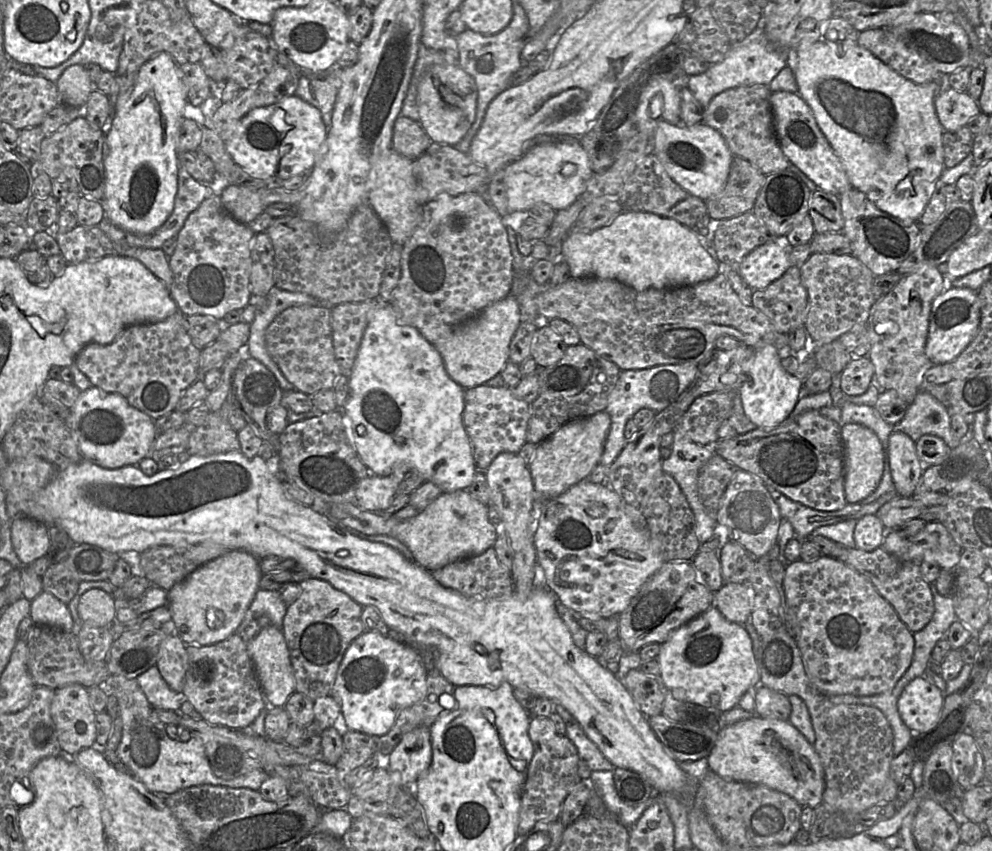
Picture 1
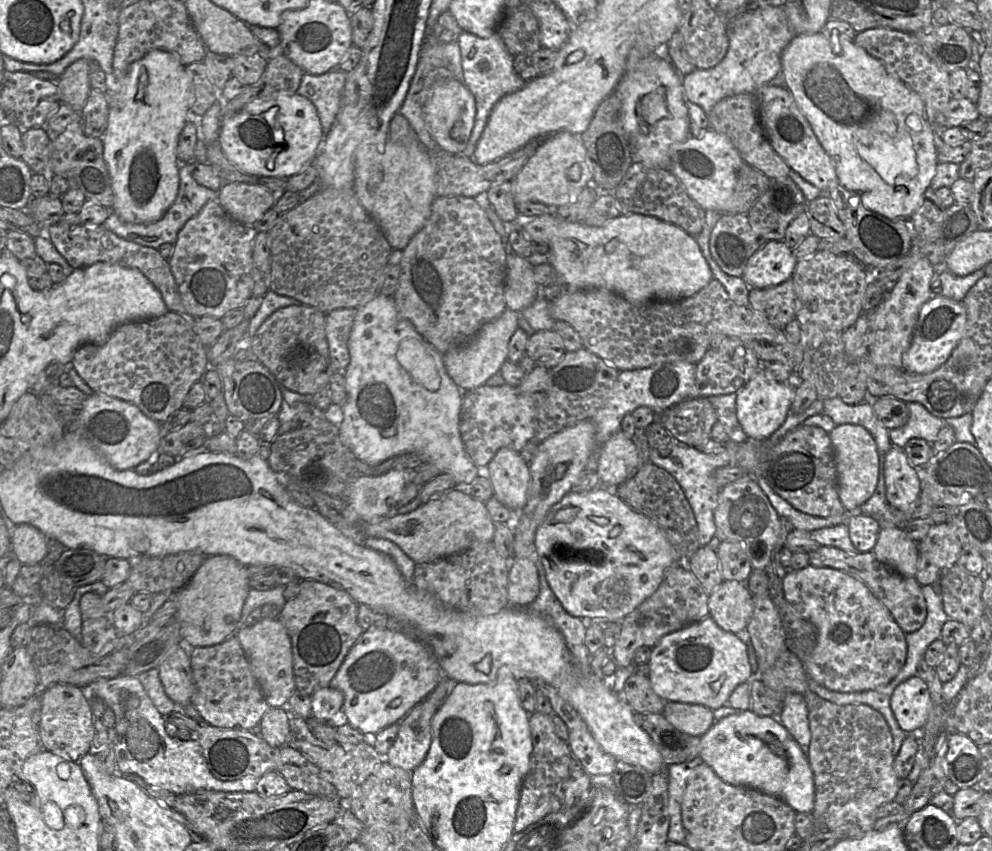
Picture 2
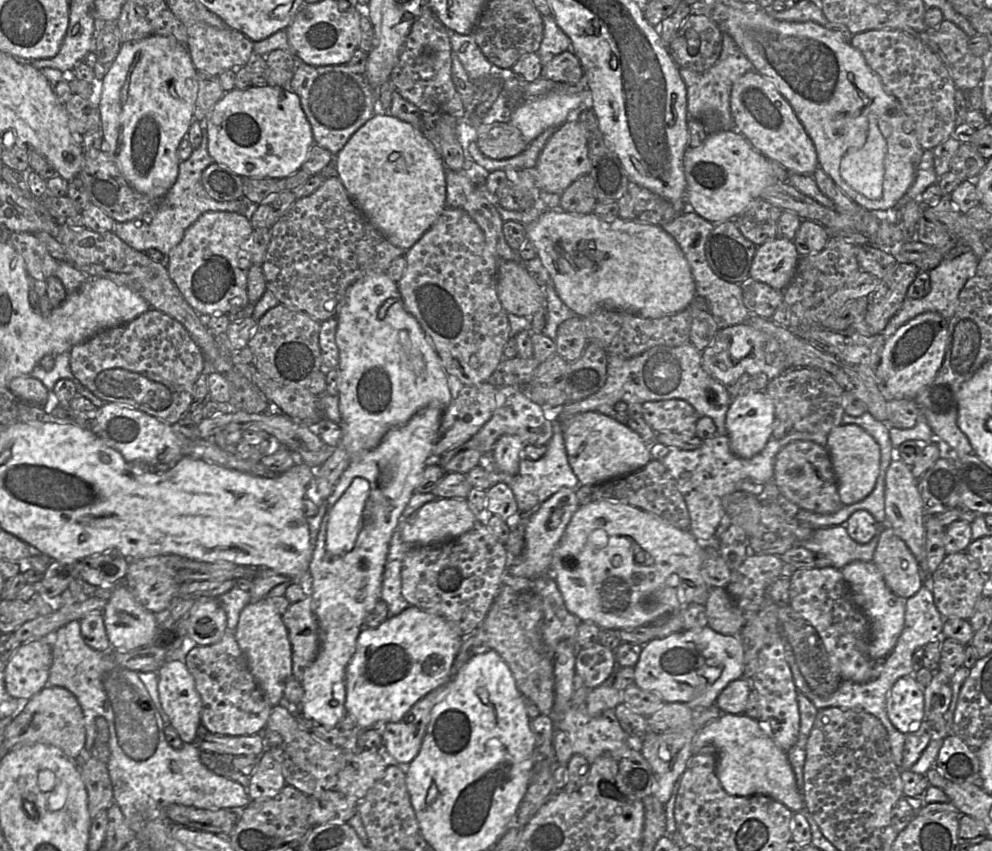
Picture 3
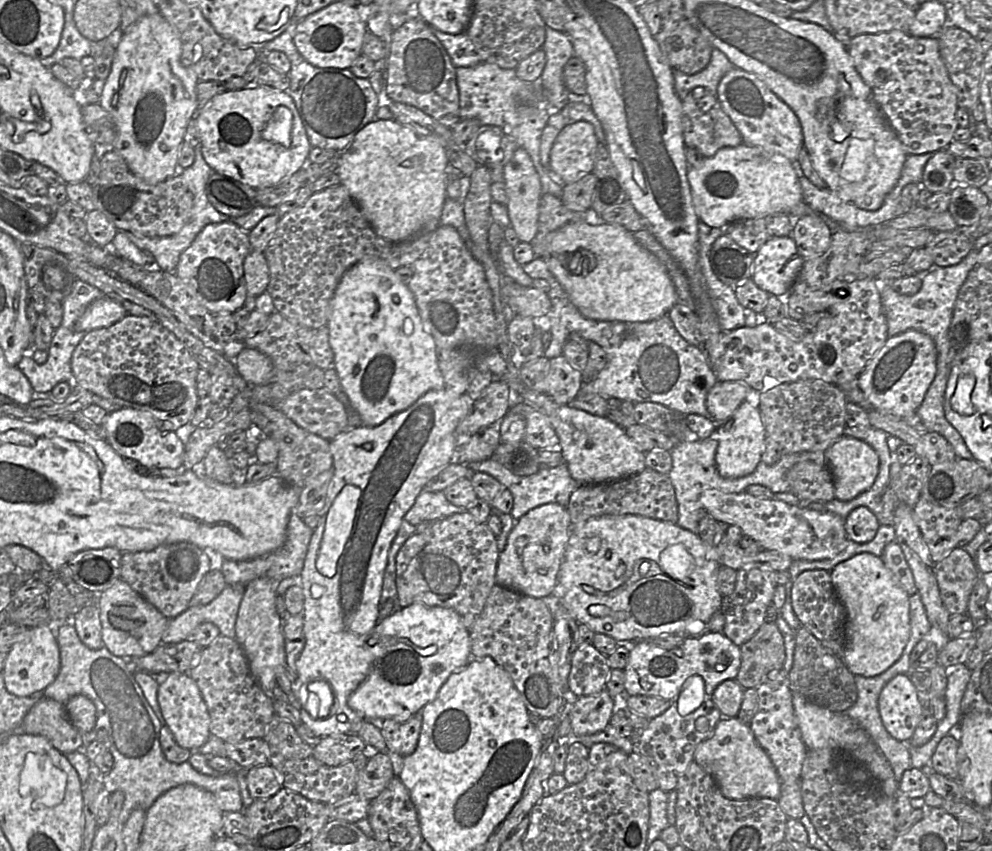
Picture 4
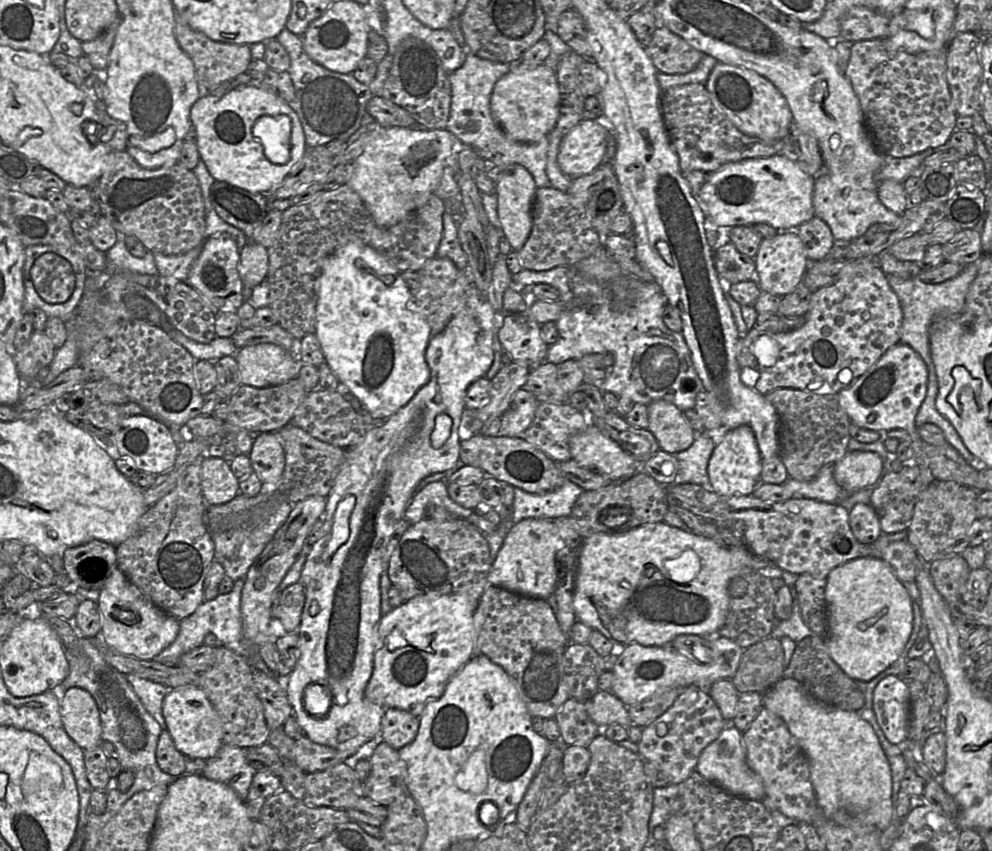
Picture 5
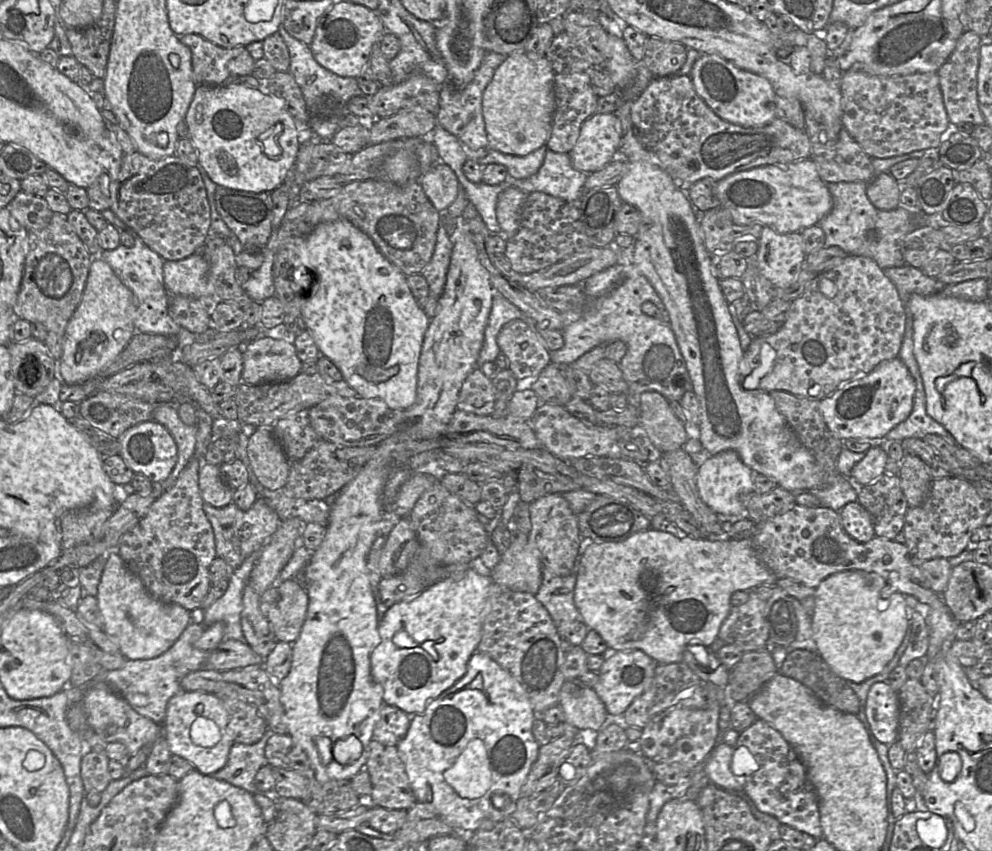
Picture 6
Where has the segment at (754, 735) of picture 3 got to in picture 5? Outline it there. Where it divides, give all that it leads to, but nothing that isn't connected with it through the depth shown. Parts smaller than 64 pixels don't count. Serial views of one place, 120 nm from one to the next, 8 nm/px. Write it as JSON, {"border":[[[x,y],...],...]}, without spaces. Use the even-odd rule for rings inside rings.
{"border":[[[728,723],[719,736],[701,752],[695,770],[702,777],[734,796],[756,801],[765,798],[761,777],[747,765],[742,732],[731,723]]]}

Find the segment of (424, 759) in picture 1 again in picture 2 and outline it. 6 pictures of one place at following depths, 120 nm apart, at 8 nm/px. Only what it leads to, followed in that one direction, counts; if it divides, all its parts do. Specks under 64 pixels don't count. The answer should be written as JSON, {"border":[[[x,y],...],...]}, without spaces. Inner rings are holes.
{"border":[[[443,677],[436,688],[399,722],[397,737],[385,757],[387,762],[411,773],[424,761],[431,745],[432,718],[457,683],[454,679]]]}

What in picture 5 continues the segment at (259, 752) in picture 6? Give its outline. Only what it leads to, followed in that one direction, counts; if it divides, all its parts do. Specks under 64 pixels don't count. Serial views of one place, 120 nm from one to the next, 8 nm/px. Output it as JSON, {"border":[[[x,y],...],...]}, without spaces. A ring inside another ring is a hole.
{"border":[[[224,743],[215,757],[206,760],[202,775],[228,785],[245,802],[256,772],[247,762],[245,748]]]}

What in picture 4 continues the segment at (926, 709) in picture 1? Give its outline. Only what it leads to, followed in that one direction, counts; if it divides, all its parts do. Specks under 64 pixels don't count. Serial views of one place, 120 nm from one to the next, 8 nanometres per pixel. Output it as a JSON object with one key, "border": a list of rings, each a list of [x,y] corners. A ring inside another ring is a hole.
{"border":[[[898,674],[882,688],[878,709],[885,729],[898,741],[909,742],[922,721],[918,690],[908,674]]]}

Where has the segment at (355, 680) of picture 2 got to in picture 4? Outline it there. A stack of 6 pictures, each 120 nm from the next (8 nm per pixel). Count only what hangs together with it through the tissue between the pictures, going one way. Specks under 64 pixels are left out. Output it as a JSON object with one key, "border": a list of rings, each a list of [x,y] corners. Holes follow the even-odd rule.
{"border":[[[412,604],[399,608],[390,616],[381,619],[367,640],[373,653],[370,673],[352,692],[348,705],[367,720],[390,718],[406,722],[423,707],[432,702],[449,676],[462,669],[471,660],[471,639],[461,616],[453,609],[424,604]]]}

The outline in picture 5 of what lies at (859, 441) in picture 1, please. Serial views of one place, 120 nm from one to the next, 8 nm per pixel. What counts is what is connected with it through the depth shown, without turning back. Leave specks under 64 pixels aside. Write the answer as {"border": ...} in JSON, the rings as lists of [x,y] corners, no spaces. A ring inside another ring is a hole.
{"border":[[[847,452],[834,464],[834,478],[847,492],[856,492],[876,483],[882,468],[882,458],[876,452]]]}

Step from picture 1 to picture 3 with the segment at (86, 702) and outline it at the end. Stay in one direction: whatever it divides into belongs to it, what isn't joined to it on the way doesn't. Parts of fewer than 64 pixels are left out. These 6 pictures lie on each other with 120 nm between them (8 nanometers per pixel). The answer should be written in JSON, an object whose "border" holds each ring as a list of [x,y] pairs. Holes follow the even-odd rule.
{"border":[[[45,686],[23,702],[4,732],[4,747],[12,750],[24,745],[43,743],[60,748],[70,759],[76,759],[85,748],[86,729],[81,706],[72,692],[60,686]]]}

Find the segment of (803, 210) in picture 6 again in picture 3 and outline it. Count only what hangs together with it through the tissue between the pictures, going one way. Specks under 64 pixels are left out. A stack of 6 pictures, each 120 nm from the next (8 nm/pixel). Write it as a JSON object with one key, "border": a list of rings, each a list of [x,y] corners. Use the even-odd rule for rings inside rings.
{"border":[[[719,131],[707,135],[703,145],[688,147],[684,173],[688,207],[714,225],[735,220],[767,186],[781,182],[773,173],[771,161],[737,131]]]}

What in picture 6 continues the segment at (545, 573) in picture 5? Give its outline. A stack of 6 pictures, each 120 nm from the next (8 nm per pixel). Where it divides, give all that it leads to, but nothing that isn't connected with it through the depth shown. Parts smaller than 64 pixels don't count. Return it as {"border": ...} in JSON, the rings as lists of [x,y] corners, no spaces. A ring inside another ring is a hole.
{"border":[[[514,533],[508,549],[500,556],[499,562],[489,576],[493,583],[500,584],[513,591],[535,595],[542,583],[542,571],[541,554],[529,544],[528,534]]]}

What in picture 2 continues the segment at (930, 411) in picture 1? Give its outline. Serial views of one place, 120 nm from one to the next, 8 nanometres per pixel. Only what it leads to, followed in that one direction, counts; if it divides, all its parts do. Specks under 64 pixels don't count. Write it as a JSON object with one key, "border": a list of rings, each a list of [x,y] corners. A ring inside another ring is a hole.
{"border":[[[910,402],[908,407],[910,410],[908,422],[902,427],[889,430],[893,445],[903,448],[911,438],[934,442],[941,428],[945,426],[945,418],[933,416],[918,402]]]}

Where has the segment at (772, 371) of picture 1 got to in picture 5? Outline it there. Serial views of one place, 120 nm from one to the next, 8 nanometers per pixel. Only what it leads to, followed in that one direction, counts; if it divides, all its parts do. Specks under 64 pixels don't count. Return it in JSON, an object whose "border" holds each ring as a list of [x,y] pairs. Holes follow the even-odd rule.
{"border":[[[741,425],[728,430],[715,446],[708,463],[708,476],[712,490],[725,496],[750,495],[761,483],[762,458],[752,428]]]}

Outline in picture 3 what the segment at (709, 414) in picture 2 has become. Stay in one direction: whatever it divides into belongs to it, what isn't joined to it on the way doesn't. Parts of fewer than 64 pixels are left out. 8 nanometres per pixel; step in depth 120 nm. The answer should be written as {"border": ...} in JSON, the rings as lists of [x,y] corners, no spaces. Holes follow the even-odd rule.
{"border":[[[670,399],[642,404],[643,419],[656,432],[674,432],[696,435],[697,421],[701,415],[687,401]]]}

